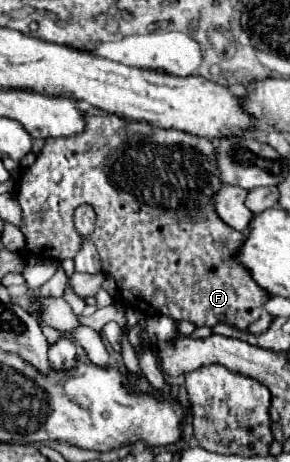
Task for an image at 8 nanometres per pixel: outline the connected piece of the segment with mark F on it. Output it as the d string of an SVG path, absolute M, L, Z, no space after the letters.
M117 115L87 117L85 133L79 133L77 137L69 137L69 139L55 139L55 137L45 139L45 147L43 147L41 155L37 157L33 169L23 173L21 179L19 179L17 197L19 197L21 209L23 209L21 231L27 237L25 253L27 255L29 253L37 255L39 259L55 259L55 261L63 261L63 259L69 259L69 257L73 259L79 253L81 245L83 245L83 237L73 225L73 211L75 211L77 205L89 203L89 205L93 205L93 209L97 213L97 223L95 223L95 229L91 233L91 241L95 243L95 247L97 247L97 251L101 255L103 271L107 271L109 275L115 277L119 293L121 293L121 297L123 297L127 307L135 309L137 313L143 313L143 315L161 313L161 315L169 315L169 317L177 317L177 319L187 319L187 321L195 323L197 327L203 327L203 325L215 327L217 323L227 323L227 325L233 325L239 331L261 335L261 333L265 333L269 329L269 325L273 321L273 315L269 315L265 311L265 307L263 307L269 301L269 293L265 289L261 289L253 281L251 273L237 261L237 251L243 247L247 235L235 231L229 225L225 225L225 221L221 221L221 217L217 215L217 209L215 209L215 203L213 203L213 195L221 189L221 185L223 185L223 181L219 177L217 147L215 147L213 141L197 137L197 135L191 135L191 133L183 133L183 131L177 131L177 129L161 129L161 127L149 125L145 121L125 121L125 119L117 117Z

